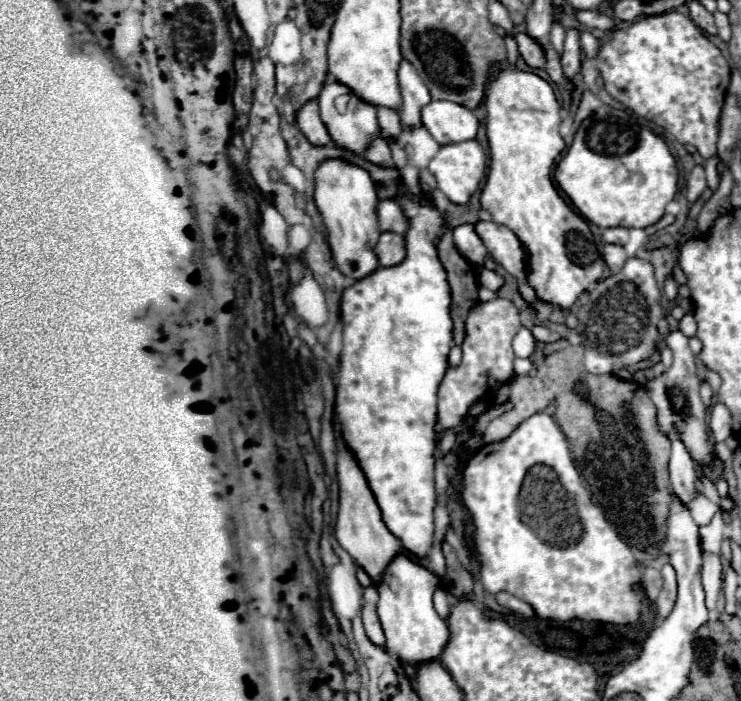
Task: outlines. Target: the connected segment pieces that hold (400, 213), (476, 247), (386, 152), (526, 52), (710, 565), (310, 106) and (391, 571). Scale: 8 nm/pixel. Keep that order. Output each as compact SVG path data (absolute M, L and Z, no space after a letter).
M382 200L378 204L378 222L382 232L404 234L408 230L408 218L404 216L404 210L398 200Z
M464 224L454 228L454 244L458 248L458 252L472 264L472 266L482 266L486 260L486 248L480 240L480 236L476 236L474 226L472 224Z
M376 138L376 140L370 144L370 148L366 150L364 158L366 158L368 162L376 164L376 166L388 168L388 166L390 166L390 162L392 162L392 158L390 158L390 146L388 146L388 142L386 142L386 140L382 140L382 138Z
M516 32L514 38L518 42L518 52L524 58L524 62L530 68L544 68L544 64L546 64L544 50L528 34L524 34L524 32Z
M704 552L702 564L702 586L706 592L706 608L712 612L718 602L718 594L722 590L722 564L718 554Z
M310 100L308 104L304 104L304 108L298 112L296 120L300 120L300 130L304 132L304 136L308 136L310 144L314 144L314 146L330 144L330 134L328 134L324 122L320 120L316 100Z
M398 554L390 562L382 576L382 582L378 584L378 618L386 636L386 650L396 652L400 664L406 670L430 660L438 660L448 642L448 626L436 614L432 604L432 594L438 584L440 582L432 572L428 572L404 554Z

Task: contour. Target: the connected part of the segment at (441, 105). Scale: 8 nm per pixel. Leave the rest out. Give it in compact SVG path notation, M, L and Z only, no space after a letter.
M432 100L422 108L422 124L438 144L472 140L478 132L478 118L472 110L446 100Z

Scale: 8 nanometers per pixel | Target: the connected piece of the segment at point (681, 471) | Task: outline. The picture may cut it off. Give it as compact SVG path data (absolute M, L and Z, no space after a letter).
M670 432L670 440L672 440L672 456L670 456L670 464L668 464L668 472L670 472L670 486L672 486L672 494L684 504L688 506L696 496L698 490L694 486L698 472L694 468L692 458L688 456L684 444L680 444L676 432Z

